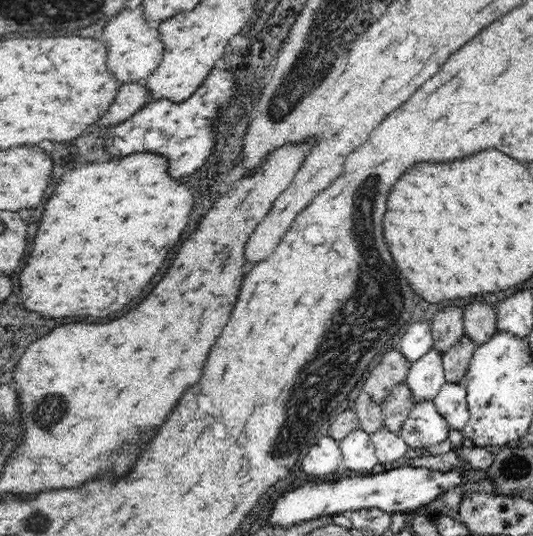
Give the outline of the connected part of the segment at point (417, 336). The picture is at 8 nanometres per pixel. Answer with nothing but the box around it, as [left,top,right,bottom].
[399,321,433,362]

